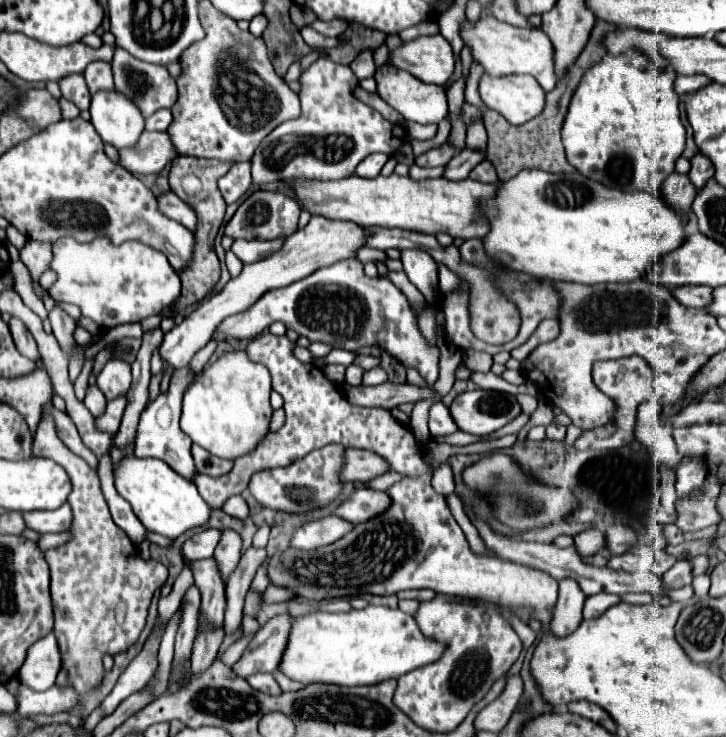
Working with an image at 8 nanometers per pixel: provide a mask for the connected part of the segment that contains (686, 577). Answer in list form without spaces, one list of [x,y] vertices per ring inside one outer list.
[[[686,559],[678,561],[662,579],[664,579],[664,585],[672,587],[672,589],[690,585],[692,583],[692,565],[690,565],[690,561],[686,561]]]

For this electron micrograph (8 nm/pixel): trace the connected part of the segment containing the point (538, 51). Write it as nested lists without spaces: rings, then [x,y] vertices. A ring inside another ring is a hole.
[[[480,19],[476,23],[464,21],[460,25],[460,37],[464,45],[470,47],[474,61],[478,61],[486,73],[502,77],[502,75],[512,75],[512,73],[528,73],[534,75],[536,81],[542,85],[544,93],[552,91],[556,87],[556,73],[554,73],[554,59],[552,59],[552,43],[546,37],[544,31],[540,29],[518,29],[508,23],[502,23],[498,19]]]

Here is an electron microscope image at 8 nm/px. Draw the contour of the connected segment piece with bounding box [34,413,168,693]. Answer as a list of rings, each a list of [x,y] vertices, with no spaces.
[[[50,413],[42,419],[34,433],[34,455],[56,461],[72,479],[68,503],[72,507],[72,539],[60,547],[48,549],[44,559],[50,567],[50,595],[54,607],[54,635],[62,653],[62,669],[76,691],[90,693],[102,685],[104,655],[124,653],[132,647],[144,629],[148,605],[156,589],[168,577],[168,569],[148,559],[144,561],[138,547],[112,521],[98,473],[74,455],[58,437]]]

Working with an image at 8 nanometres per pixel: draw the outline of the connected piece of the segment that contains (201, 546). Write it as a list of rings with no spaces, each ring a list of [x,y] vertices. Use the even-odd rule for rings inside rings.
[[[204,529],[196,533],[192,539],[188,539],[182,547],[182,559],[184,561],[196,561],[196,559],[208,559],[214,555],[214,549],[220,541],[220,531],[218,529]]]

